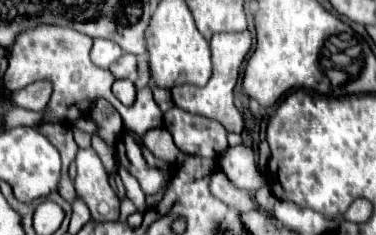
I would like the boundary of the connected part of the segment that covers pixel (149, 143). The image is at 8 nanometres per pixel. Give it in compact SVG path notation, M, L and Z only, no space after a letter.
M152 128L144 134L144 144L146 148L156 156L156 158L166 158L170 164L178 164L186 158L184 152L180 152L176 148L176 144L172 142L172 136L166 128Z

